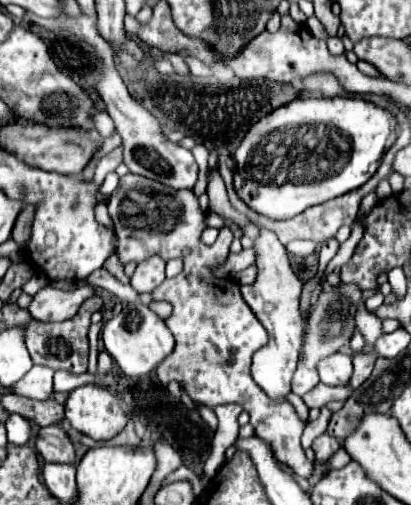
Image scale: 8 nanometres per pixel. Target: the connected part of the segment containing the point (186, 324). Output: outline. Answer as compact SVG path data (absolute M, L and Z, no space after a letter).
M133 173L121 177L107 207L119 239L117 255L121 263L139 263L141 247L149 247L149 255L161 255L163 259L181 257L185 261L183 271L175 279L164 281L151 293L153 300L173 305L173 313L165 319L165 325L175 337L175 349L157 367L159 381L163 385L173 379L183 383L193 401L211 409L217 405L239 403L251 415L255 435L273 443L275 457L299 477L309 479L313 475L313 463L301 447L301 435L307 423L297 417L287 401L271 403L265 391L251 379L251 357L267 345L267 331L259 319L255 319L255 313L247 303L243 303L237 283L217 279L211 273L211 267L221 265L229 255L229 245L233 241L231 229L221 227L217 241L211 247L203 245L199 235L205 229L205 215L199 211L193 191L171 191L161 183Z

